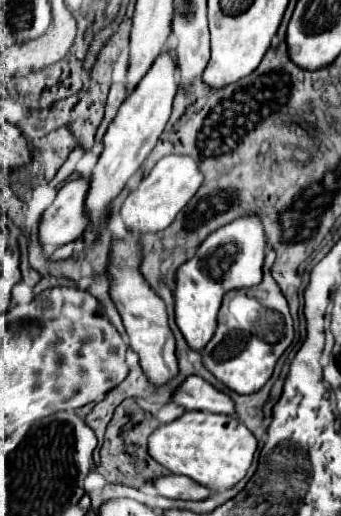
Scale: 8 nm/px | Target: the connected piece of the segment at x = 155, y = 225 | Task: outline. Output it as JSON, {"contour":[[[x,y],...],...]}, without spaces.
{"contour":[[[170,155],[156,163],[156,167],[142,179],[142,183],[128,195],[124,201],[120,215],[124,219],[124,225],[132,235],[142,235],[146,231],[162,231],[166,229],[174,217],[186,207],[188,199],[196,195],[196,189],[200,189],[204,181],[204,175],[200,175],[200,167],[192,157],[186,155]]]}

